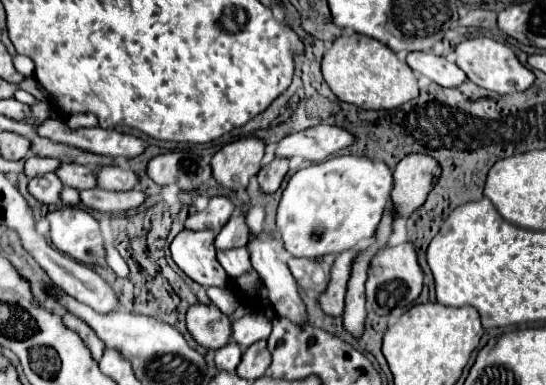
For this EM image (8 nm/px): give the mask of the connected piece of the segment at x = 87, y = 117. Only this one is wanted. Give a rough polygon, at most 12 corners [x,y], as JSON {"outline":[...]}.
{"outline":[[91,113],[67,117],[69,129],[97,127],[97,117]]}

